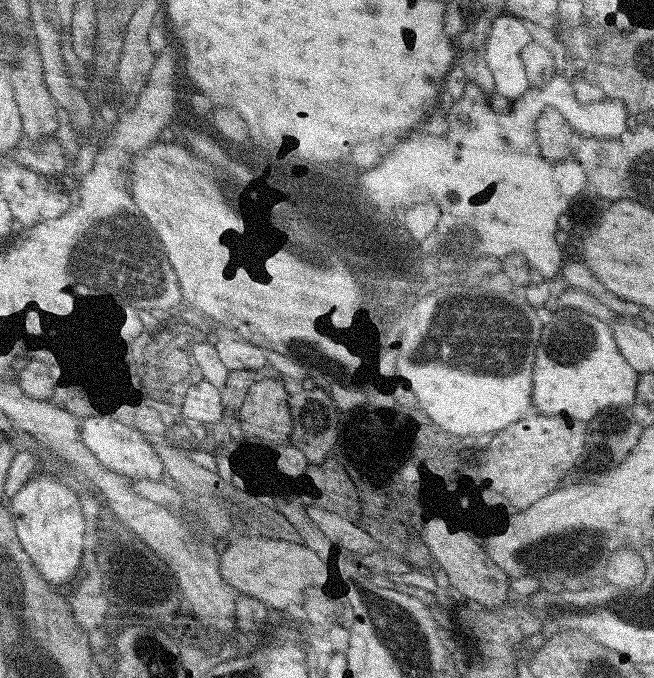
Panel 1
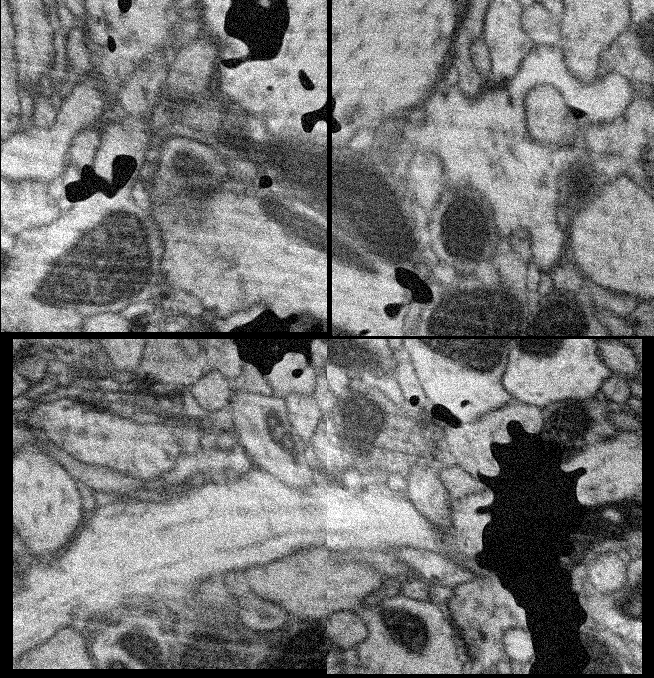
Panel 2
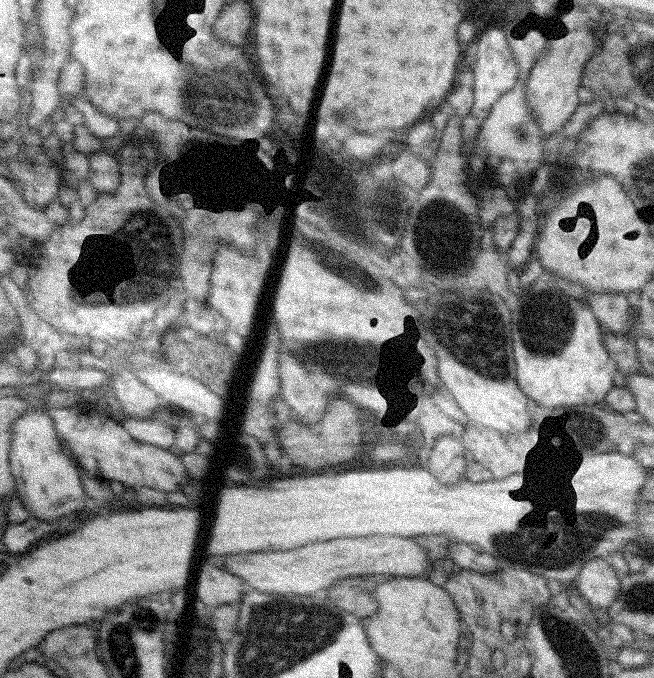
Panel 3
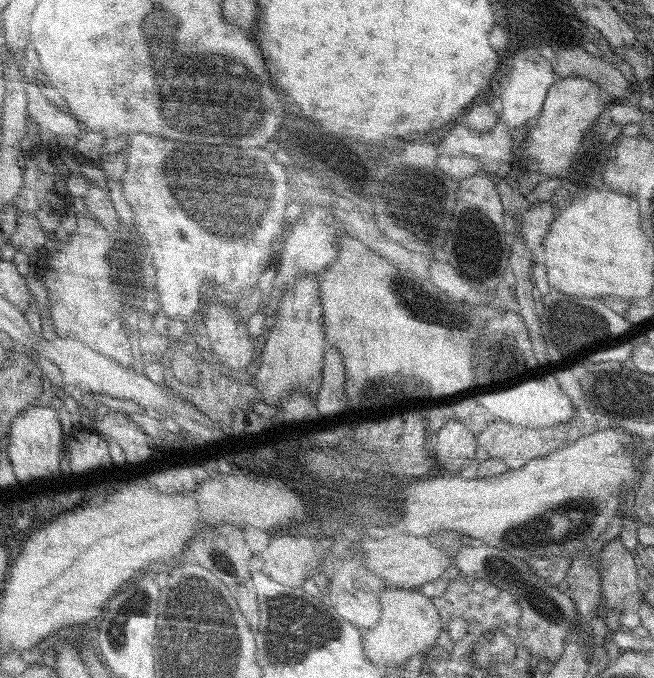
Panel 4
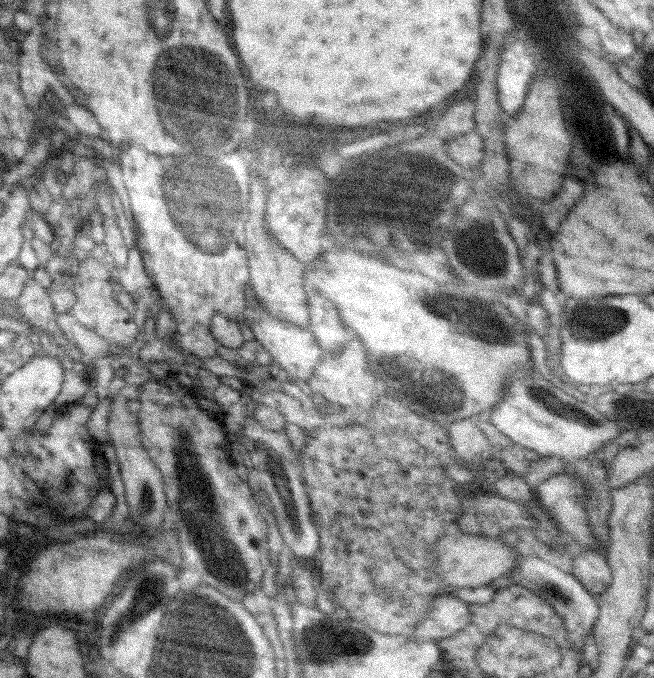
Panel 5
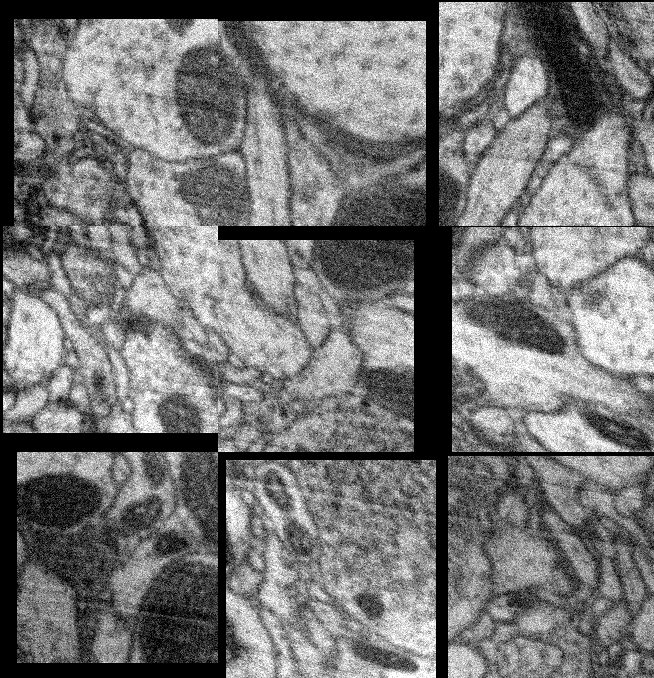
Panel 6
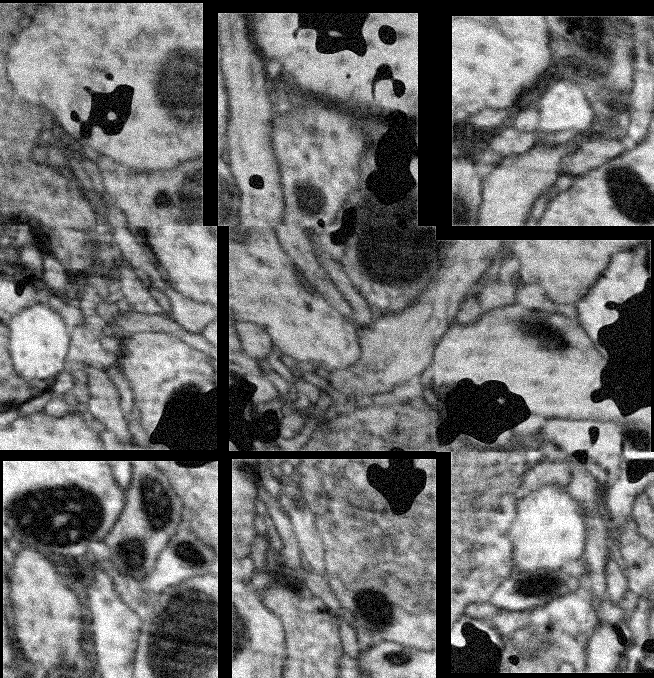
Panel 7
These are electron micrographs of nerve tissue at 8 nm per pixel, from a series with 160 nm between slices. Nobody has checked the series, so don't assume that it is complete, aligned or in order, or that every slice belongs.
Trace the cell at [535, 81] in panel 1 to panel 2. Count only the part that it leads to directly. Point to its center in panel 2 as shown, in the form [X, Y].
[543, 28]

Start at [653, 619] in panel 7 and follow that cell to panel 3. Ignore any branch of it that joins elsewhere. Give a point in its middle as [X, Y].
[599, 583]

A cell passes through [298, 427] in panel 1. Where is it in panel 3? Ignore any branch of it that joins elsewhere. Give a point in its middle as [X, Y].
[310, 403]

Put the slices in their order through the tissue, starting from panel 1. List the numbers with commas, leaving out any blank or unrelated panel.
1, 2, 3, 4, 5, 6, 7

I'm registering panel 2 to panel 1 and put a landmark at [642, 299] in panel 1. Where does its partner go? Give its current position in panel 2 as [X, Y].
[632, 297]

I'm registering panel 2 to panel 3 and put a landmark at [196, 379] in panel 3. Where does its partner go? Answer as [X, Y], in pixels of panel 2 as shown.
[178, 344]

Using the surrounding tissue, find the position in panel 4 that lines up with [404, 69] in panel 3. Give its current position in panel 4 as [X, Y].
[419, 70]

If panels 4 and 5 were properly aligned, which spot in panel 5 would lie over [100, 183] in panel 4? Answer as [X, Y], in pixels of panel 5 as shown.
[110, 187]

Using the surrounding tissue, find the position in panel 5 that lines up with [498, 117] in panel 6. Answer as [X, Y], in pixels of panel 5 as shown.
[494, 115]

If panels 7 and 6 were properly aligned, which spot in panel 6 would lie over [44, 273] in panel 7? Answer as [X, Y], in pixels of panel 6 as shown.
[39, 231]

